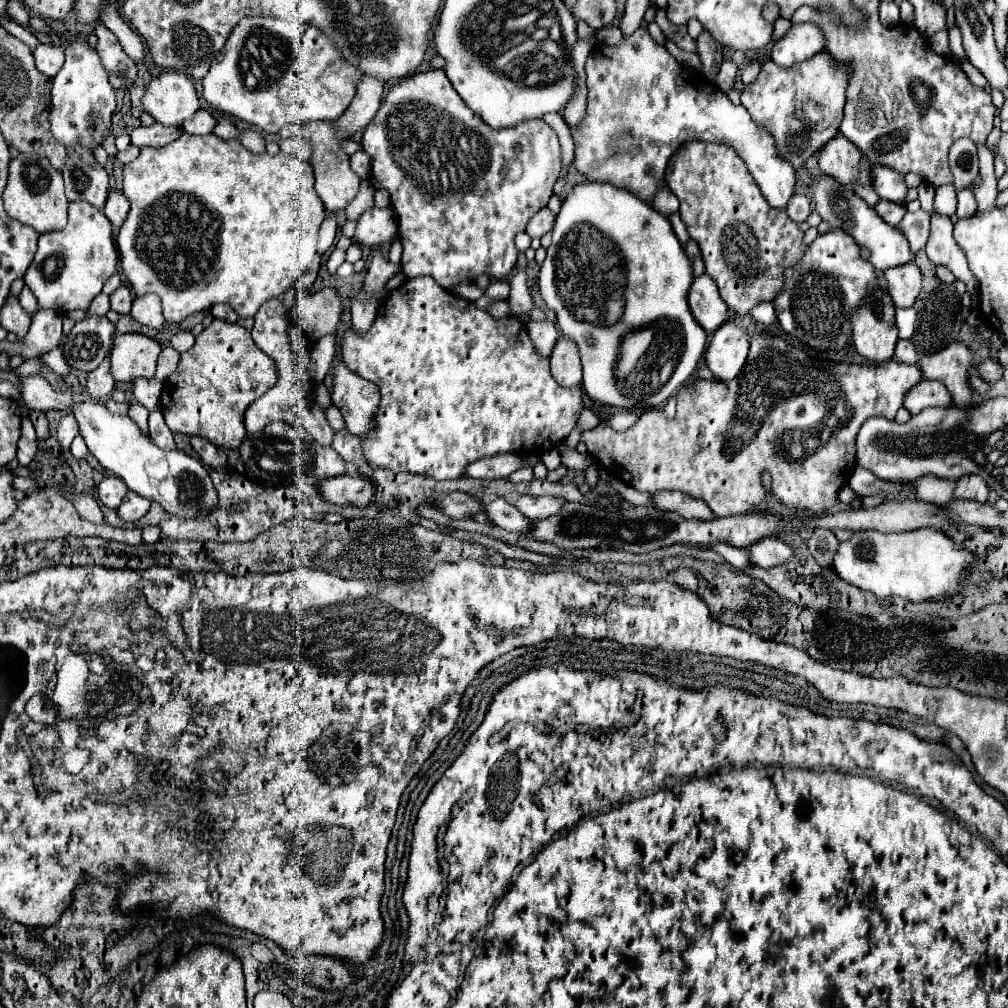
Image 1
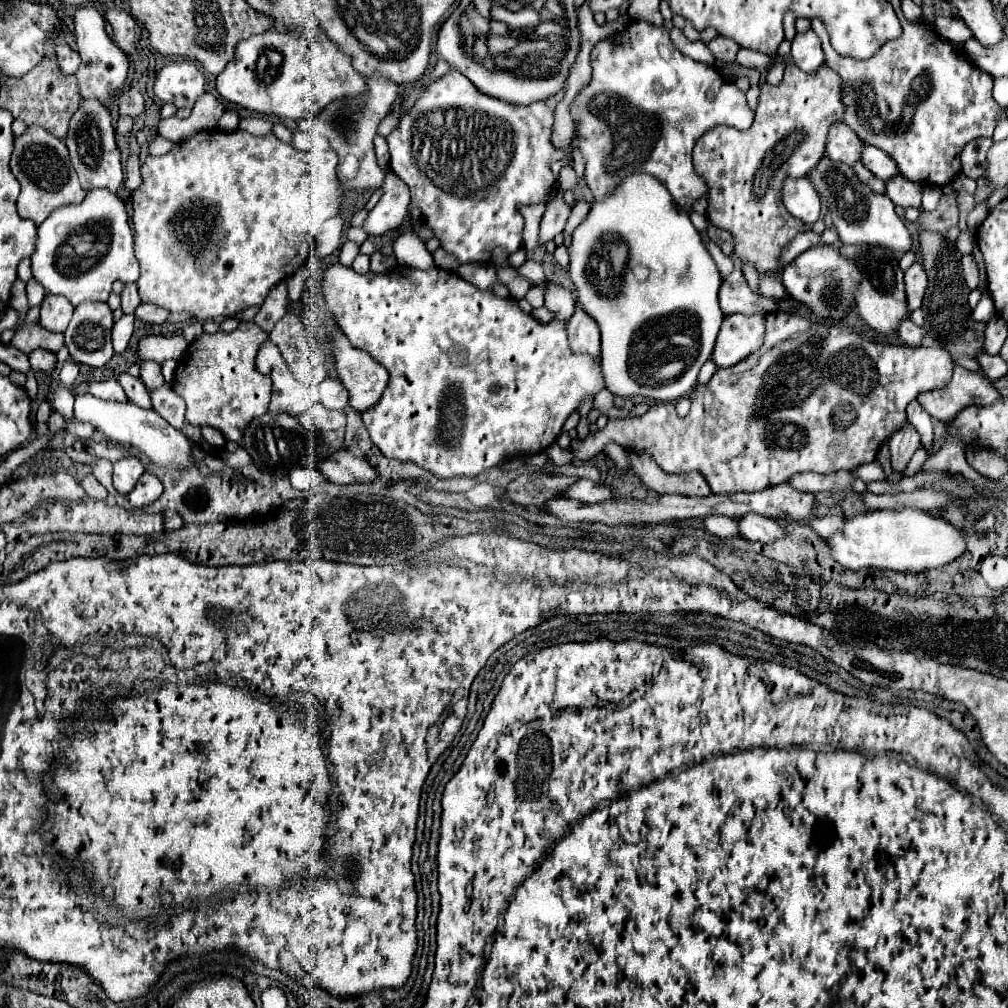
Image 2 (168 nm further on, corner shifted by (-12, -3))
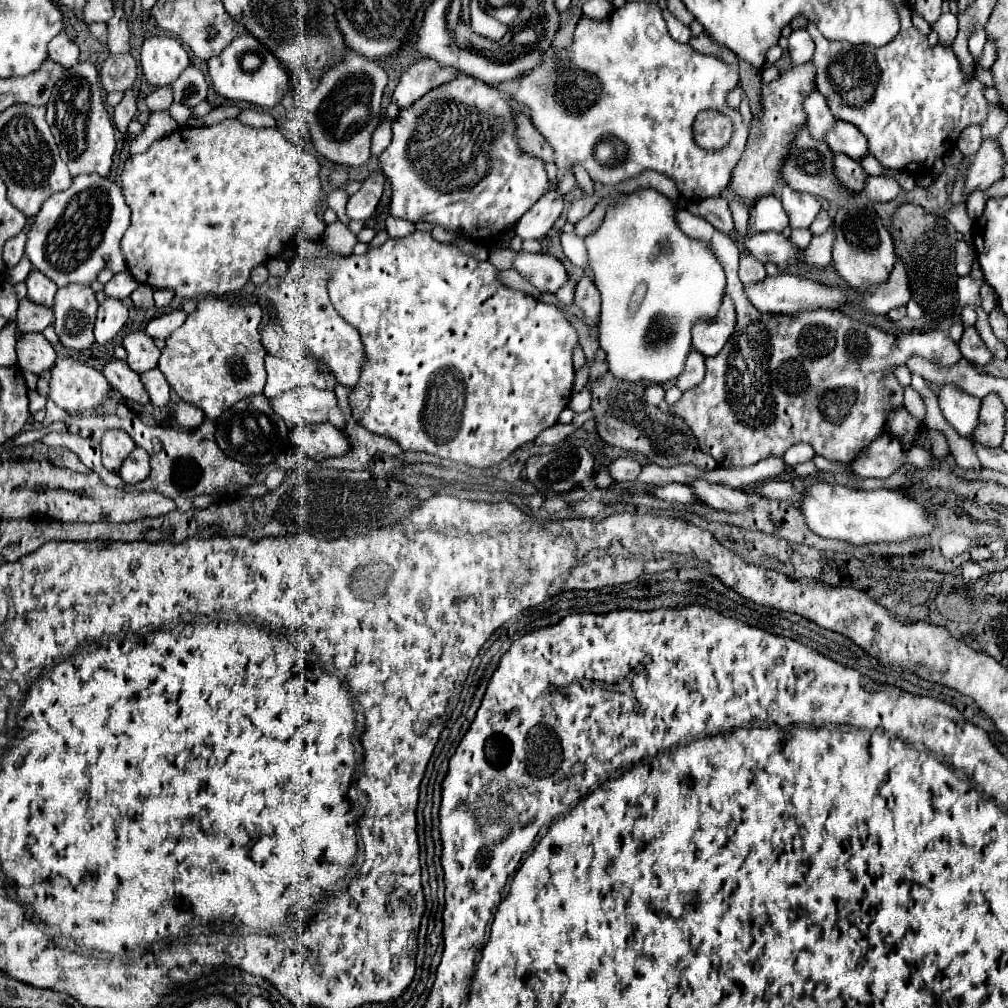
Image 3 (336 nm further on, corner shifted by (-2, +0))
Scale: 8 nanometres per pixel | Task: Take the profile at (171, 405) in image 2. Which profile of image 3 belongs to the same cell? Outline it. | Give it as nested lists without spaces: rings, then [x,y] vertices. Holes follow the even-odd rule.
[[[158,368],[140,374],[140,380],[142,380],[144,388],[148,390],[152,406],[156,406],[156,408],[170,406],[170,384],[166,382],[166,378],[162,376],[162,372]]]

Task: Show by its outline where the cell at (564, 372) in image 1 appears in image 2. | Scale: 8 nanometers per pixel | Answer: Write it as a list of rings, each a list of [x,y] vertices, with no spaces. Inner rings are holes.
[[[576,307],[568,321],[568,341],[574,353],[590,353],[592,357],[600,355],[600,329],[582,307]]]

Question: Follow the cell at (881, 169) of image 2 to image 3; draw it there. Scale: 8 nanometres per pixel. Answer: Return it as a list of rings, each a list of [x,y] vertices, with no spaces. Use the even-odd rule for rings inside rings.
[[[836,120],[834,128],[828,132],[826,144],[830,146],[830,150],[834,154],[846,154],[856,162],[860,162],[864,156],[870,154],[862,132],[858,132],[858,128],[854,128],[852,124],[846,124],[842,120]]]

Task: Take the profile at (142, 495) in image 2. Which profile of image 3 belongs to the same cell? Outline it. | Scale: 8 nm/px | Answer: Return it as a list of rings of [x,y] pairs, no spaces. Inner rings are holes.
[[[136,448],[128,458],[126,464],[122,464],[122,468],[118,470],[118,474],[122,476],[122,480],[126,484],[138,484],[142,480],[148,478],[150,474],[150,460],[148,454],[142,448]]]

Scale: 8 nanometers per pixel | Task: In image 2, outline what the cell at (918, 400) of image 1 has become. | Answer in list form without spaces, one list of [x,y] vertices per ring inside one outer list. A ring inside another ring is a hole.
[[[956,367],[956,377],[944,389],[926,391],[918,395],[922,407],[934,417],[950,421],[968,405],[992,405],[1004,399],[1000,391],[984,377],[982,371],[968,371],[964,367]]]

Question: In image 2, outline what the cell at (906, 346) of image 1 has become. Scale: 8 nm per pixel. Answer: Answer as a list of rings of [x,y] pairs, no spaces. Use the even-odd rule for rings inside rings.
[[[906,317],[906,319],[900,321],[898,335],[900,335],[900,339],[902,339],[908,347],[918,347],[918,345],[922,343],[922,329],[920,329],[910,317]]]

